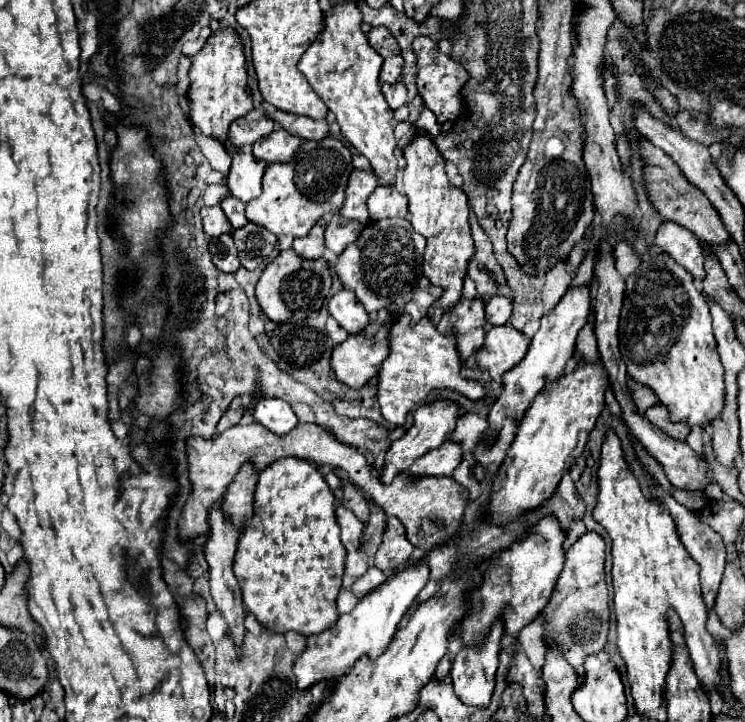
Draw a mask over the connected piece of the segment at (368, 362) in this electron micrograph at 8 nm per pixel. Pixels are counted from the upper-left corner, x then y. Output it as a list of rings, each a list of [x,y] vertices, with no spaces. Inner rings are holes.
[[[381,311],[379,317],[375,321],[371,321],[363,331],[355,333],[355,335],[349,335],[347,341],[339,343],[333,353],[331,353],[331,371],[333,371],[333,377],[353,389],[357,387],[363,387],[373,375],[375,371],[381,367],[383,359],[387,357],[387,331],[389,331],[389,325],[391,325],[391,315],[387,311]]]

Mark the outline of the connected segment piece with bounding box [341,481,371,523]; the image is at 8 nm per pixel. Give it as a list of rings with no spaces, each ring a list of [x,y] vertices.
[[[343,481],[343,491],[345,491],[345,497],[343,497],[343,507],[347,507],[349,511],[355,513],[355,517],[361,521],[361,523],[367,523],[369,515],[371,515],[371,509],[369,509],[369,501],[363,493],[359,493],[359,489],[349,483],[349,481]]]

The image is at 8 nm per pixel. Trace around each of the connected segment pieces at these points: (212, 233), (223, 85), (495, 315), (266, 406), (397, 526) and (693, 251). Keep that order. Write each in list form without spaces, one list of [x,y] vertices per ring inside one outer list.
[[[203,207],[201,209],[201,219],[203,219],[203,229],[209,239],[215,239],[219,235],[225,235],[231,231],[231,223],[227,223],[225,213],[221,207]]]
[[[233,29],[214,32],[205,47],[191,57],[191,85],[189,85],[189,117],[205,137],[221,143],[227,141],[229,125],[253,109],[253,97],[247,91],[247,69],[243,57],[243,43]]]
[[[493,297],[485,305],[485,319],[489,325],[505,325],[511,317],[511,299],[509,297]]]
[[[267,397],[259,399],[259,403],[255,405],[253,419],[255,423],[273,431],[275,435],[285,435],[291,431],[291,427],[299,423],[289,403],[281,399],[267,399]]]
[[[387,517],[383,541],[375,553],[375,567],[381,571],[393,571],[407,563],[413,553],[413,545],[405,537],[405,527],[399,519]]]
[[[663,221],[657,231],[655,245],[661,251],[669,253],[693,277],[703,279],[703,275],[705,275],[703,249],[701,249],[699,239],[695,239],[695,235],[691,231],[677,225],[675,221]]]

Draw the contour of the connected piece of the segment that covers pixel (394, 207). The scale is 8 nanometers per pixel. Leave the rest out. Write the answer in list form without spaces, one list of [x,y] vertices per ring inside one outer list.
[[[379,185],[369,195],[369,201],[367,201],[373,221],[379,221],[383,217],[405,217],[407,205],[409,205],[407,197],[391,185]]]

